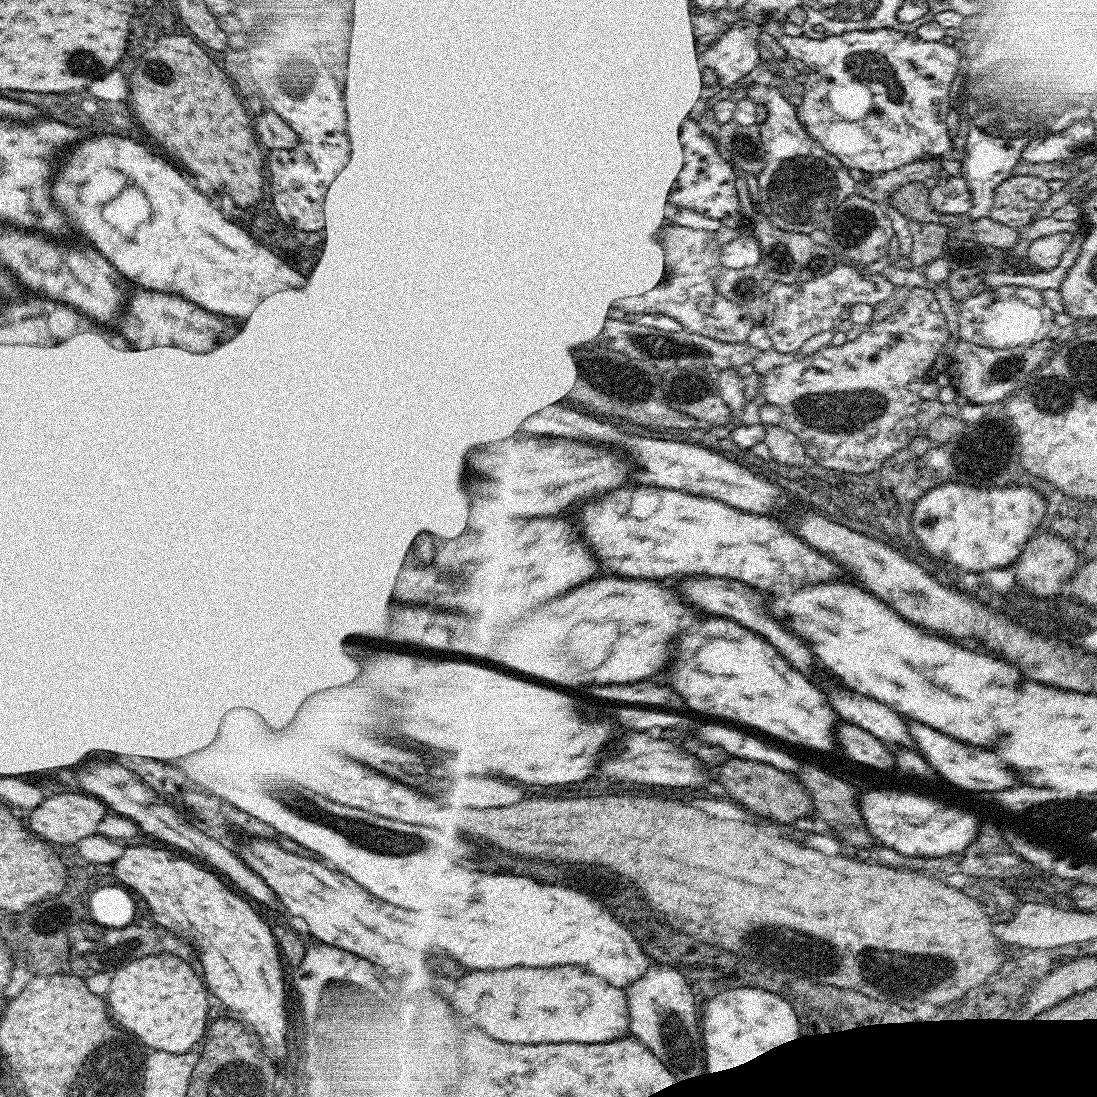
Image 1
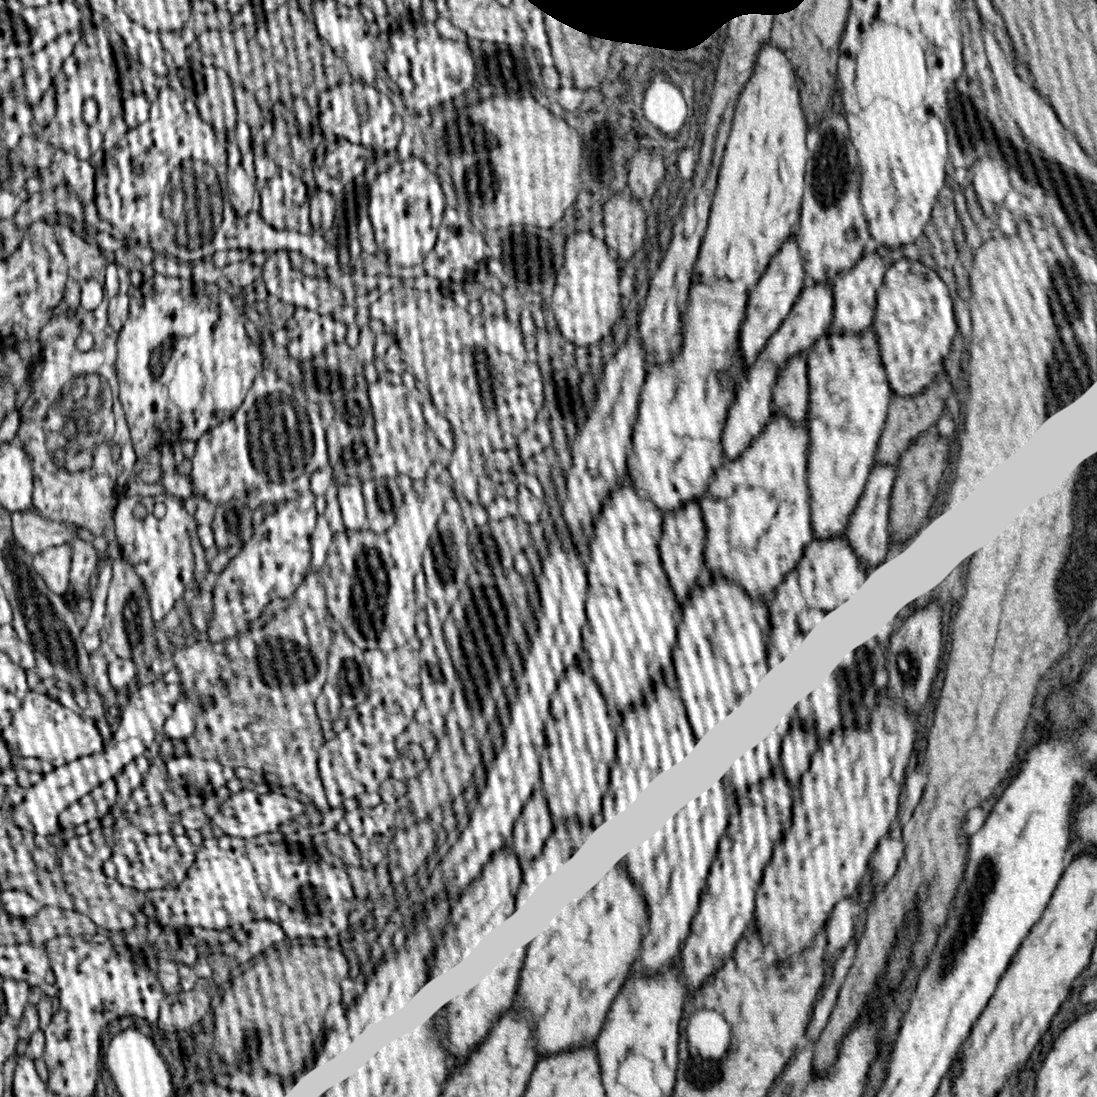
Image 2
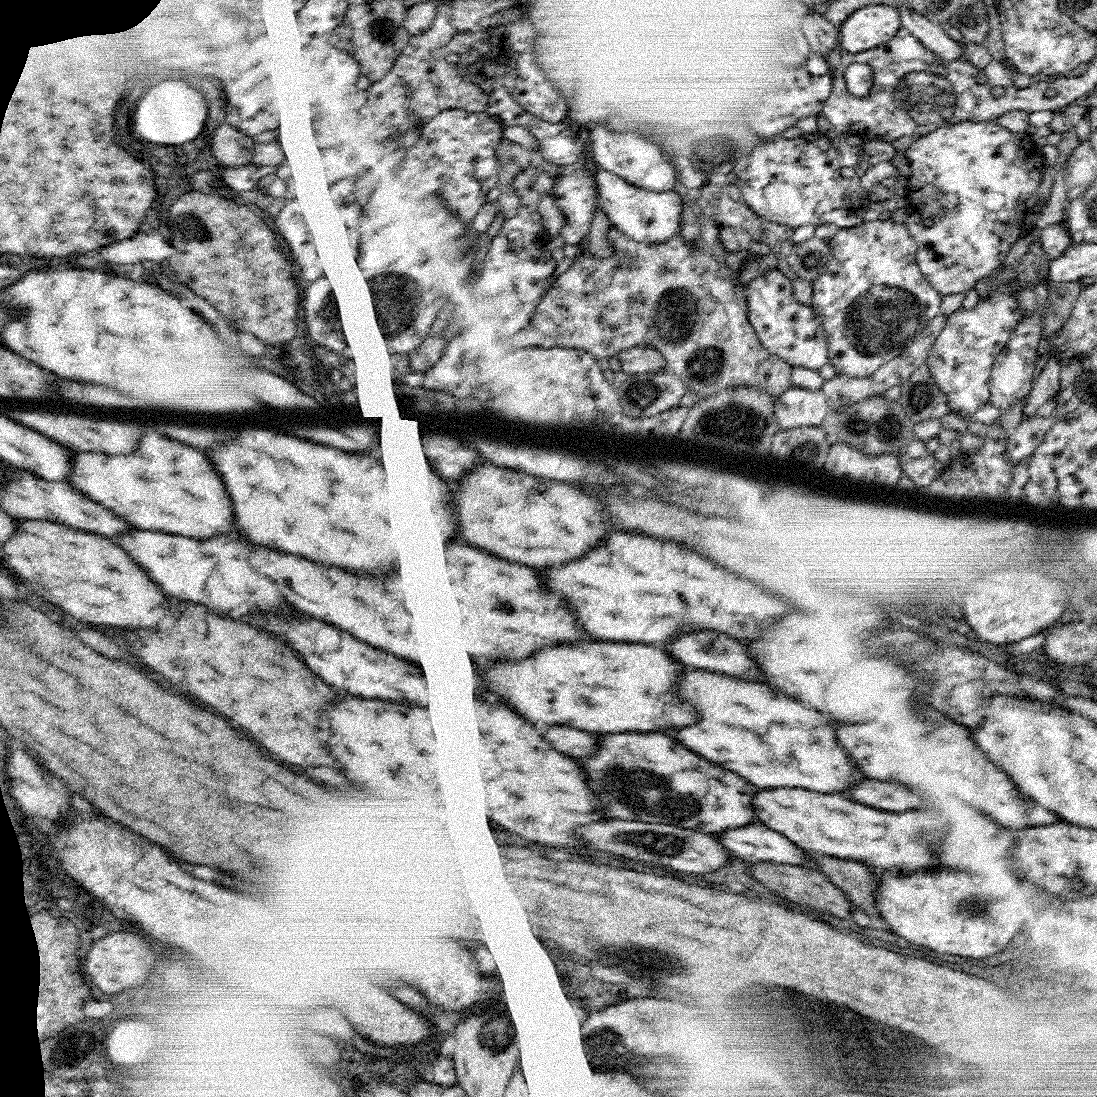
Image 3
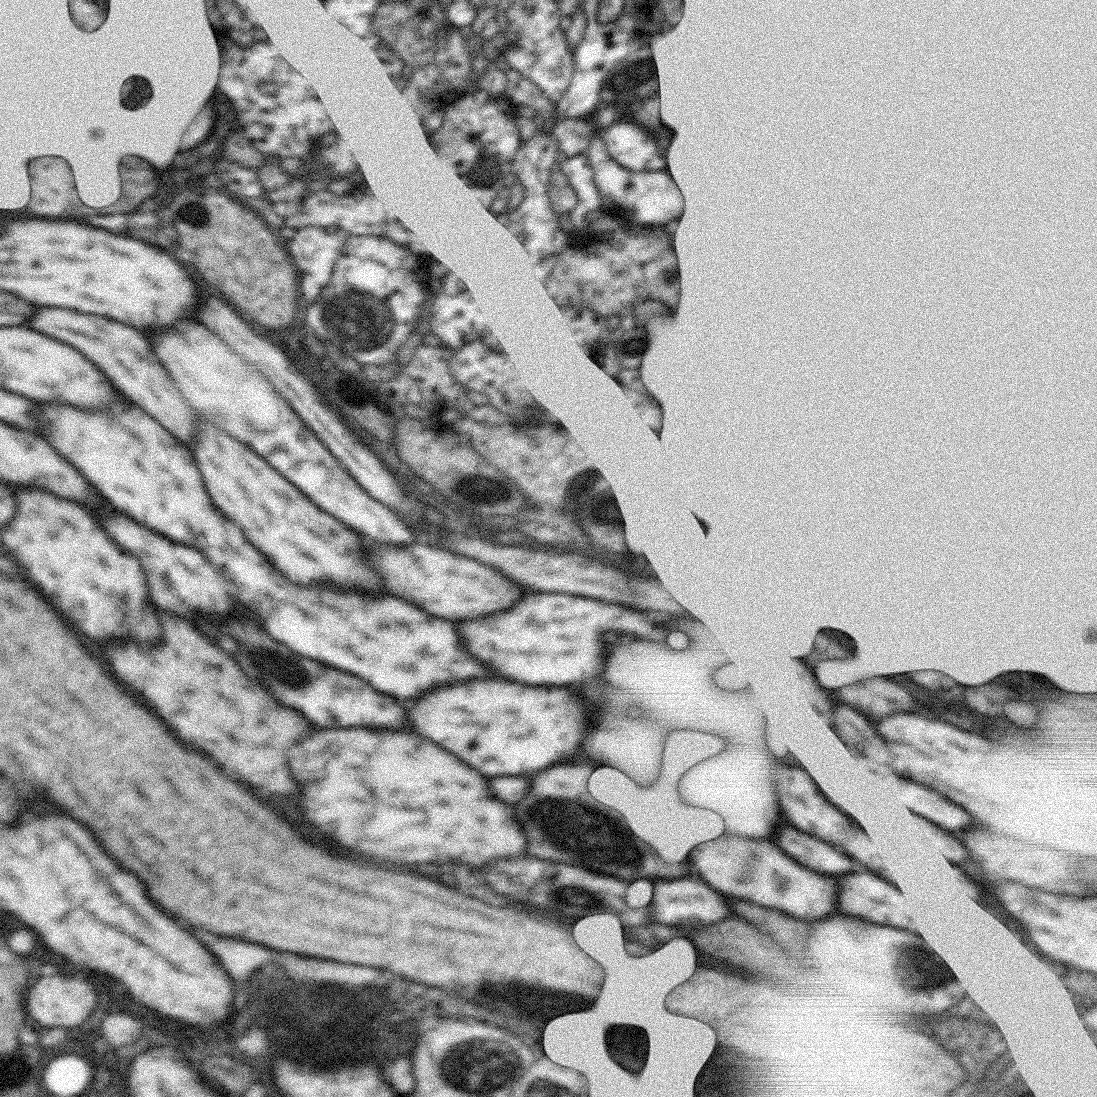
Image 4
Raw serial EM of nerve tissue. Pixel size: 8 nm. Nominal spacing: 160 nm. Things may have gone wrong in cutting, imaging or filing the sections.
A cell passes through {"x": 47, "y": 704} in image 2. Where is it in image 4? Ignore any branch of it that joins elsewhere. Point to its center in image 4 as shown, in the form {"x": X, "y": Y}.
{"x": 601, "y": 47}

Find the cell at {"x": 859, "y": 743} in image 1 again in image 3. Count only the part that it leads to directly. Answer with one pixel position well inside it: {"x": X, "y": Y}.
{"x": 836, "y": 826}

